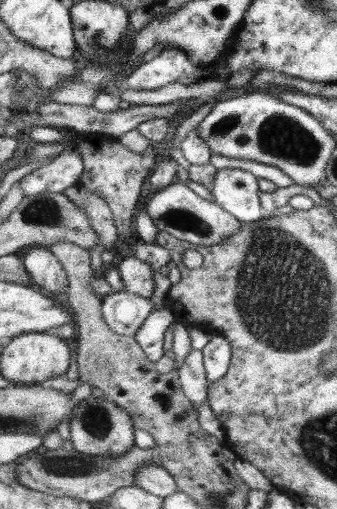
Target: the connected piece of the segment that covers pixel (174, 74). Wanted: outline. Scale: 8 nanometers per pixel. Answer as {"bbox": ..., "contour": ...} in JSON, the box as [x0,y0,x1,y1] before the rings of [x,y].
{"bbox":[126,47,214,91],"contour":[[[166,47],[159,55],[139,67],[126,78],[126,85],[139,91],[159,89],[168,83],[193,83],[199,77],[214,73],[213,68],[197,68],[179,48]]]}

